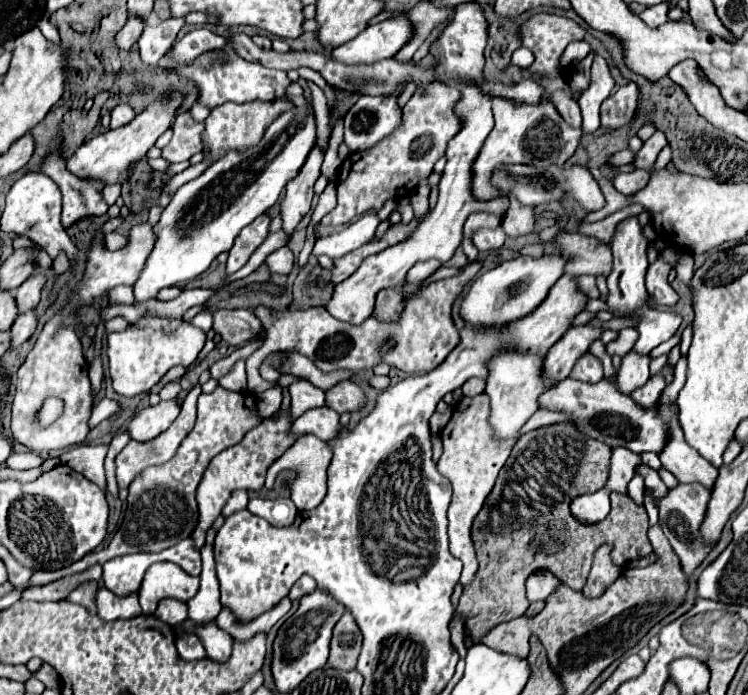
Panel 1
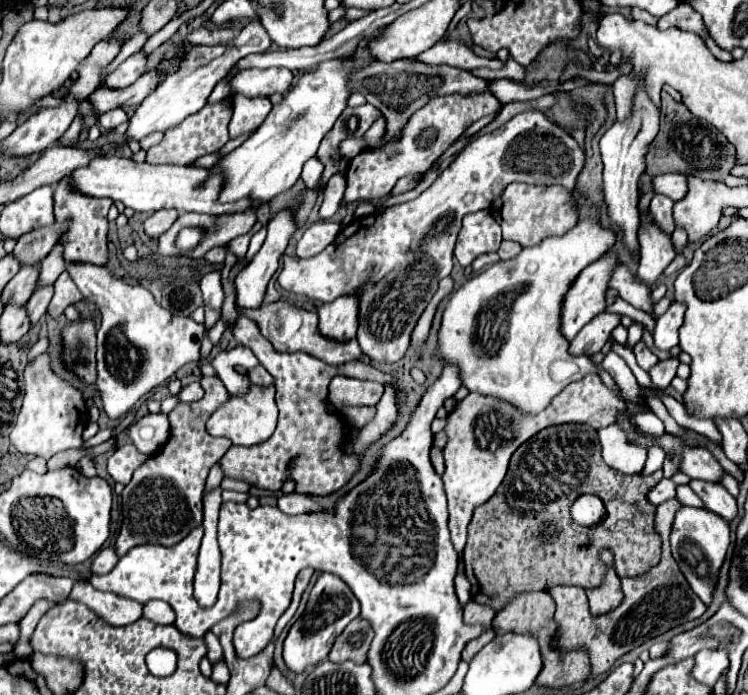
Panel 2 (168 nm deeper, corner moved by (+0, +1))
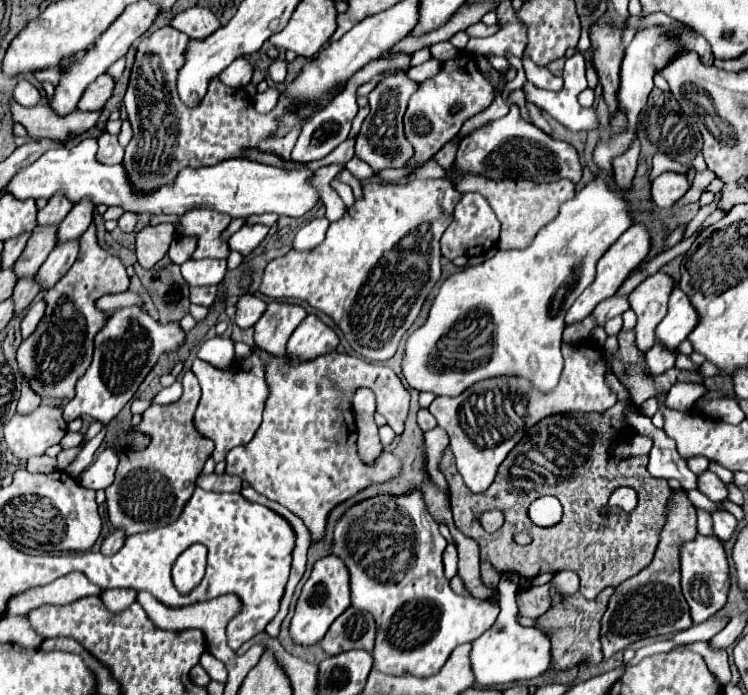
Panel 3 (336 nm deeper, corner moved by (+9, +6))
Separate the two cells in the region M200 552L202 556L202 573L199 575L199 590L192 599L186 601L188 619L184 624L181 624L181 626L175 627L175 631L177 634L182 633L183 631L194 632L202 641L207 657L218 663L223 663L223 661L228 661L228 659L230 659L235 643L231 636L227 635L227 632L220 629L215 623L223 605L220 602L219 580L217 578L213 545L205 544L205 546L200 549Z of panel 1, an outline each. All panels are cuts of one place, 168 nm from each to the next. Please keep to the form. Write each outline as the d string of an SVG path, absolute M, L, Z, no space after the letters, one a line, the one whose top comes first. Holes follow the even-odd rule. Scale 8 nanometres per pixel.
M205 544L200 552L202 573L199 575L199 590L192 599L186 601L187 616L194 626L206 626L215 621L223 608L213 545Z
M187 619L181 626L175 627L175 631L177 634L183 631L194 632L202 641L207 657L218 663L228 661L235 647L231 636L220 629L215 621L212 621L206 626L194 626L194 623Z

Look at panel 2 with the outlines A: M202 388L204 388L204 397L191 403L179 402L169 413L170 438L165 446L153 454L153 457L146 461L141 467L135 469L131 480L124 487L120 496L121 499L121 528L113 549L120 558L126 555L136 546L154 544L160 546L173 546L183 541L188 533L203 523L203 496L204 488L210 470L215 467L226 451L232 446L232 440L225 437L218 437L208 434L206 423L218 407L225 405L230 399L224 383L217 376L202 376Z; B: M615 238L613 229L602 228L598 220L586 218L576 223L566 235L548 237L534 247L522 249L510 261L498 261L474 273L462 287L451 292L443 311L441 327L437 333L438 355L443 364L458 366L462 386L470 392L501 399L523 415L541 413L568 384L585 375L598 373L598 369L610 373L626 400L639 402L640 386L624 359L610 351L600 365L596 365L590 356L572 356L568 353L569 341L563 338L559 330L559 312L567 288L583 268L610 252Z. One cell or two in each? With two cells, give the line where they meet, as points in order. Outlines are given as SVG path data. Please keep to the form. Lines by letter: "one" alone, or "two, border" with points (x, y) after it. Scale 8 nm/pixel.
A: one
B: one

